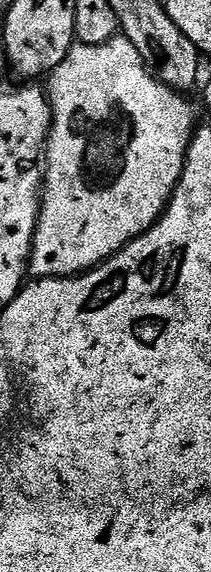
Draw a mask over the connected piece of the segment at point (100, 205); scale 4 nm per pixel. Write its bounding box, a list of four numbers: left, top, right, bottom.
[29,34,193,278]

